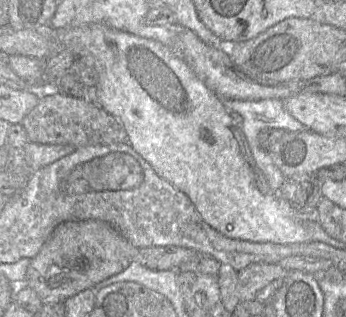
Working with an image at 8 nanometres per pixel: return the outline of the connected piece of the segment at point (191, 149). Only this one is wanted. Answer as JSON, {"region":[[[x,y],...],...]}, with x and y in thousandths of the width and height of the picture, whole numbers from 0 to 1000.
{"region":[[[292,73],[231,79],[194,91],[165,91],[171,98],[173,148],[202,158],[217,180],[260,180],[283,227],[283,256],[275,274],[254,274],[257,319],[277,325],[309,356],[338,372],[367,416],[367,445],[379,464],[419,502],[471,565],[491,574],[514,599],[535,609],[564,647],[584,691],[616,722],[650,748],[708,757],[740,767],[801,767],[844,770],[884,767],[896,760],[893,732],[884,722],[882,694],[910,691],[870,681],[803,606],[783,596],[760,543],[743,524],[717,451],[694,401],[671,379],[662,350],[650,338],[645,315],[607,287],[598,271],[546,215],[529,183],[512,177],[494,155],[468,136],[410,120],[367,101],[344,98]]]}

